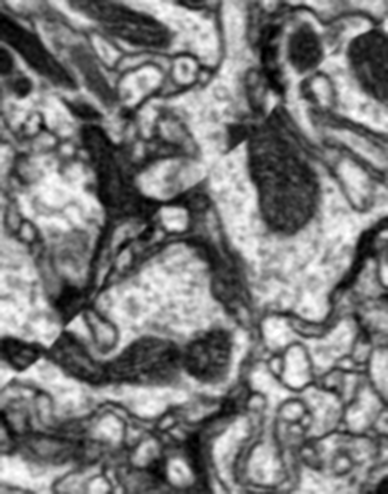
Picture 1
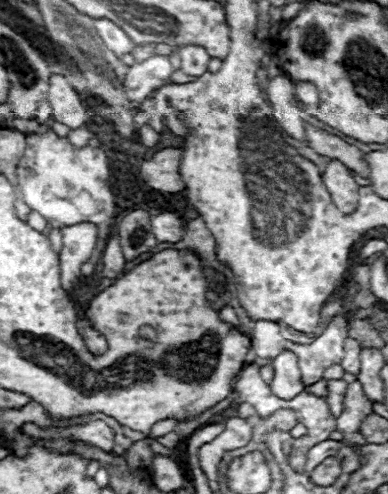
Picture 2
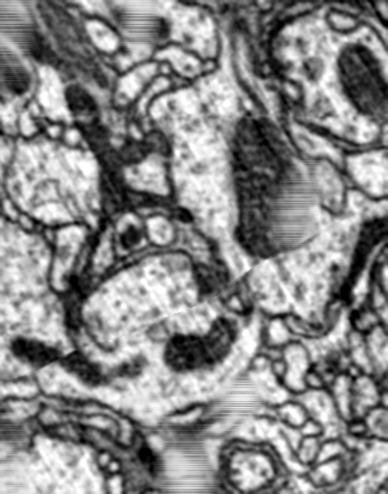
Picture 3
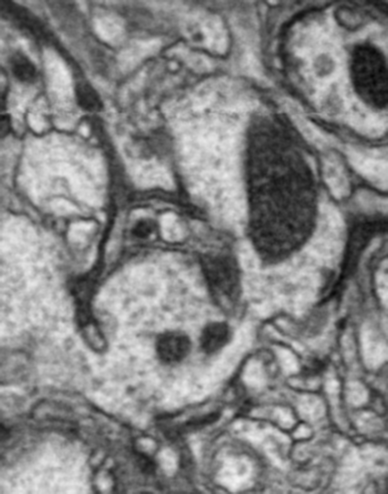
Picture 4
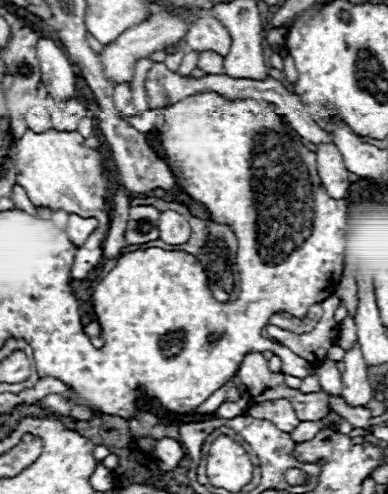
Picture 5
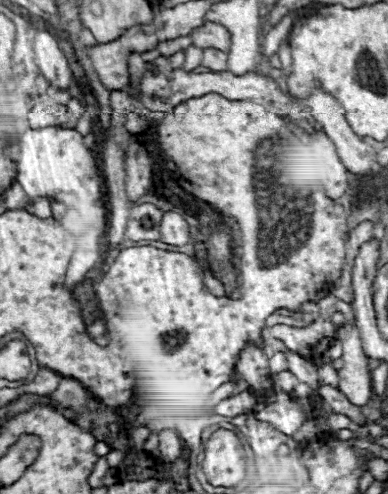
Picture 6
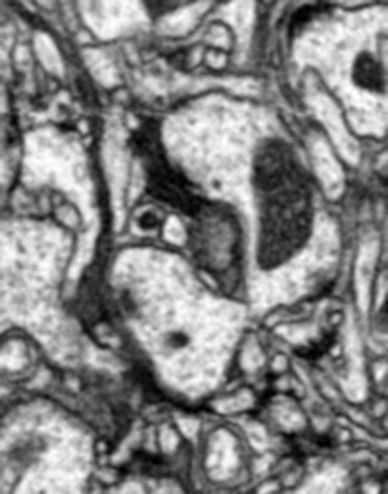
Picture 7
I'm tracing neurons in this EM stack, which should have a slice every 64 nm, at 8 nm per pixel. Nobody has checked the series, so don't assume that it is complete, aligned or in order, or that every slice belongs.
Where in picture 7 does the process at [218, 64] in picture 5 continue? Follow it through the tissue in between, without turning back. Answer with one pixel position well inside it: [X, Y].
[216, 59]

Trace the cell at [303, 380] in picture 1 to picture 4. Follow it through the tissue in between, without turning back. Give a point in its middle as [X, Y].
[169, 346]

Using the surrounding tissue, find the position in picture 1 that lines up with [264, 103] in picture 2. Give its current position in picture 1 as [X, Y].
[255, 112]

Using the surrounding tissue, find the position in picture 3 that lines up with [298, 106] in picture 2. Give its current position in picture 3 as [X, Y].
[289, 109]

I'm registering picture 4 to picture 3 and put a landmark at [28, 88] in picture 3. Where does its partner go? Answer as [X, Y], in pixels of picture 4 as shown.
[37, 85]

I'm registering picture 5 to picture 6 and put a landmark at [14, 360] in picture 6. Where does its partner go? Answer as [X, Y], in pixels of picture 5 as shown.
[14, 360]

